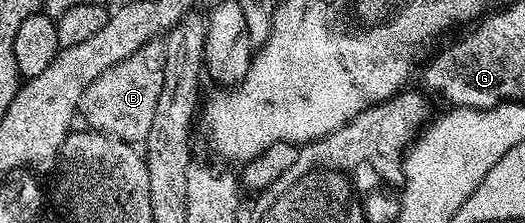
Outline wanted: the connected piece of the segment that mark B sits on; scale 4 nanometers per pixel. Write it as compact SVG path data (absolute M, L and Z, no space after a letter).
M161 38L145 43L136 53L132 53L124 61L109 67L100 73L78 102L78 115L86 118L85 126L104 135L113 135L115 139L122 139L125 143L141 144L148 137L148 129L152 126L152 116L156 114L156 101L160 97L160 85L164 85L164 43Z

